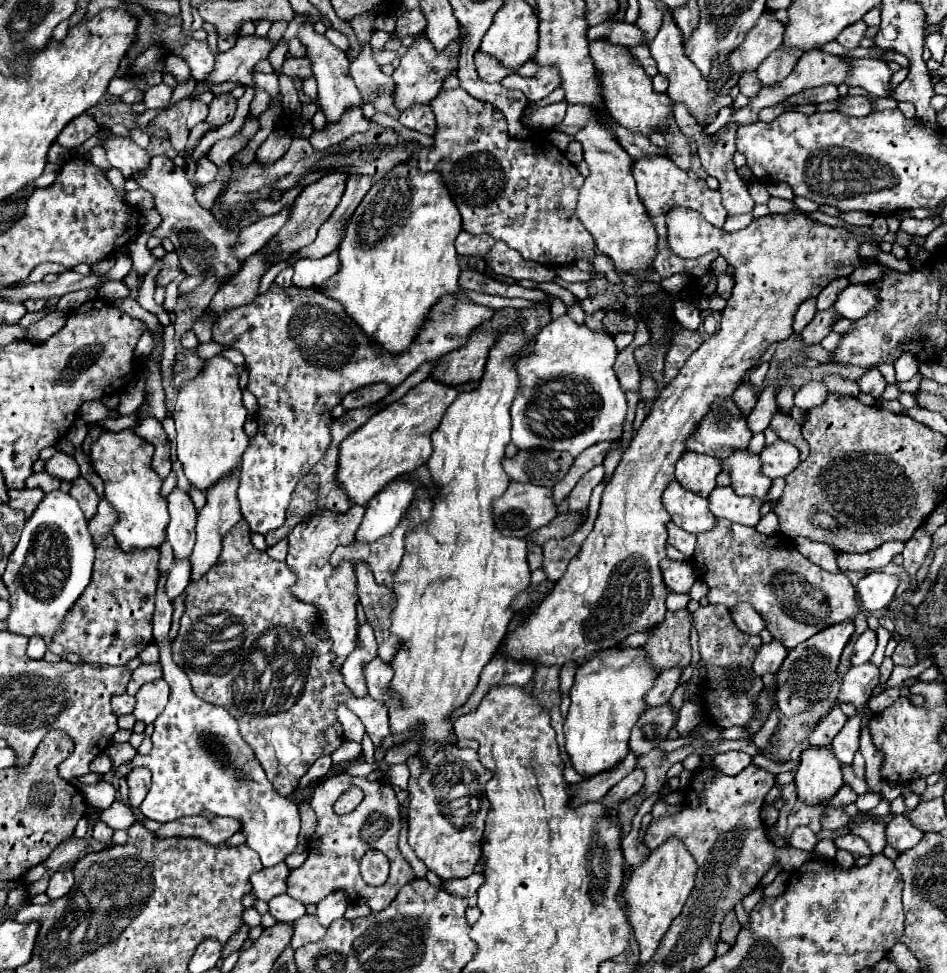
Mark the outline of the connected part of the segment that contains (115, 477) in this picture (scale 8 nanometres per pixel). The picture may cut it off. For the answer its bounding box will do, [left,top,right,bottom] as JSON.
[90,429,170,551]

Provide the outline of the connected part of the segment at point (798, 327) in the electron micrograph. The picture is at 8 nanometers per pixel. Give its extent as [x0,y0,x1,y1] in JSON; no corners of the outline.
[792,297,816,333]

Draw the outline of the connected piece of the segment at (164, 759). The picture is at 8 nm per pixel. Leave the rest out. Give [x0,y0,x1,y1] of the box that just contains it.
[130,589,298,865]

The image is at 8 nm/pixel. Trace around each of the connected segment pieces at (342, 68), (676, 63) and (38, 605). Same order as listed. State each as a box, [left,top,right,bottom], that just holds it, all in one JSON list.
[[298,23,364,127],[650,13,733,127],[2,489,94,643]]

